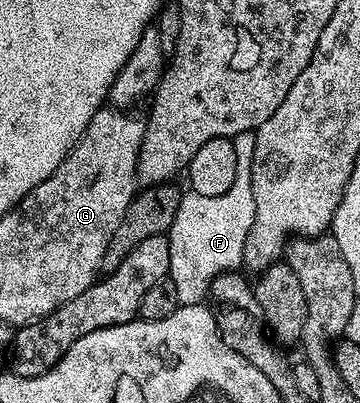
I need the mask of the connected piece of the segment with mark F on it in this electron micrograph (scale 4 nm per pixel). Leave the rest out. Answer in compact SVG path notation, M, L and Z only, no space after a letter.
M245 131L233 136L236 152L236 175L234 183L225 194L205 196L194 191L183 192L176 217L168 232L170 240L170 273L172 285L176 285L179 304L202 303L209 296L212 281L220 273L242 267L244 241L256 213L252 196L250 173L255 152L255 135Z

